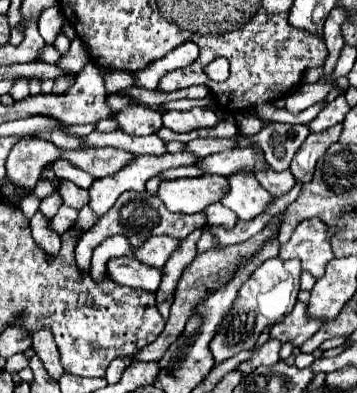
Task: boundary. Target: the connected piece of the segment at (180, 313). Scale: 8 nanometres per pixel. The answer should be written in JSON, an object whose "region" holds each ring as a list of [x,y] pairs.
{"region":[[[281,212],[279,216],[275,216],[275,218],[267,224],[267,228],[265,228],[263,232],[255,234],[253,238],[249,238],[249,240],[243,242],[243,244],[237,244],[237,246],[221,246],[221,248],[217,248],[217,250],[199,254],[199,256],[195,258],[195,262],[187,266],[188,268],[185,268],[179,279],[175,289],[176,292],[173,295],[173,306],[170,308],[170,316],[169,320],[167,320],[165,330],[161,332],[155,342],[152,342],[134,354],[135,360],[133,360],[133,363],[139,361],[159,361],[165,354],[165,350],[168,349],[169,344],[173,344],[173,342],[181,336],[181,332],[183,332],[188,318],[193,314],[192,310],[196,304],[203,300],[204,297],[207,297],[207,292],[213,292],[215,288],[227,284],[227,280],[231,278],[231,272],[235,272],[235,264],[239,264],[241,258],[251,256],[251,254],[255,252],[255,248],[259,248],[259,244],[263,244],[263,240],[271,240],[271,236],[277,236],[277,232],[279,232],[279,220],[281,220],[281,218],[283,218],[283,212]]]}

